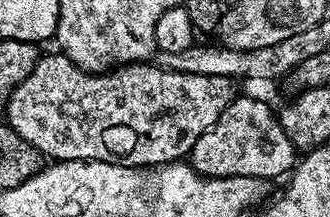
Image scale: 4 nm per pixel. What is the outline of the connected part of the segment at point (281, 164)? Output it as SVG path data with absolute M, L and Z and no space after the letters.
M242 95L232 99L214 125L201 133L197 145L193 145L191 150L190 165L200 174L213 178L252 175L275 181L278 175L286 176L297 162L297 152L279 124L278 114L274 110L271 112L269 104Z

